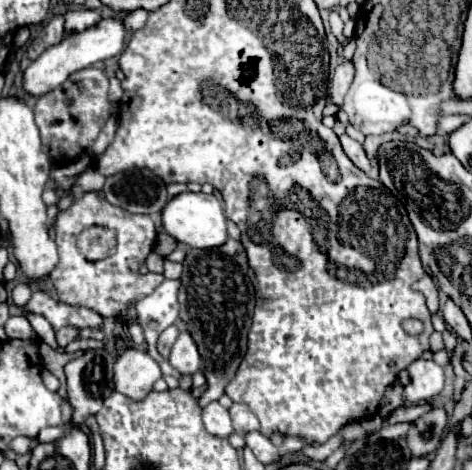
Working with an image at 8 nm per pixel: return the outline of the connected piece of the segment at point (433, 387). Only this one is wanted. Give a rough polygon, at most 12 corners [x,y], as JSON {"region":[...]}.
{"region":[[431,359],[409,365],[405,399],[429,401],[445,387],[445,371]]}

